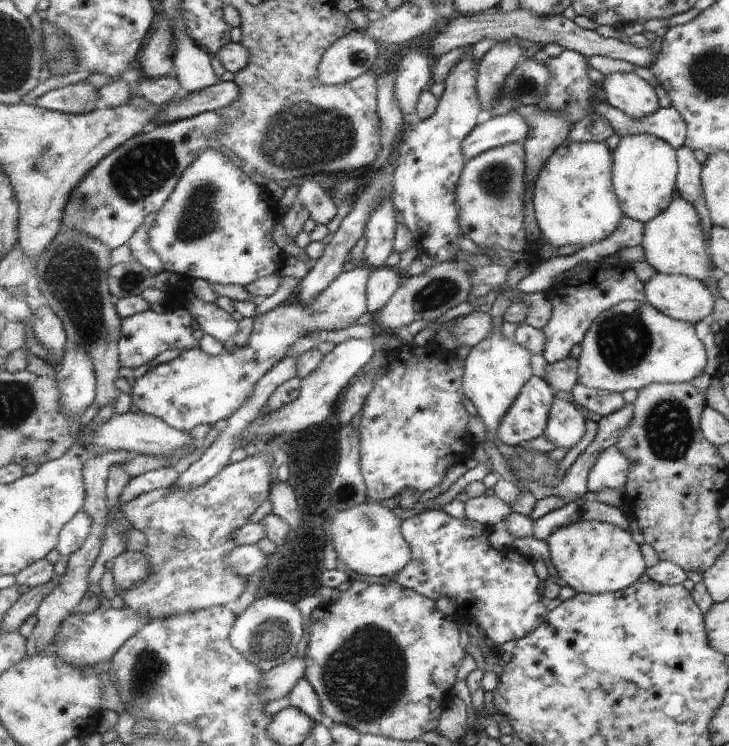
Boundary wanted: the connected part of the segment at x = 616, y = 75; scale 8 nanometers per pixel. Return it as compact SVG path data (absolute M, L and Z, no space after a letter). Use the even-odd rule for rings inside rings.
M613 72L604 76L601 86L605 100L635 120L651 116L661 108L653 86L634 73Z

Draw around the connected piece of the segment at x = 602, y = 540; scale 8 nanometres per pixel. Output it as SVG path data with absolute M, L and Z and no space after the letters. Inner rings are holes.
M581 520L555 530L546 541L558 576L577 593L617 592L645 579L648 567L641 546L621 526Z

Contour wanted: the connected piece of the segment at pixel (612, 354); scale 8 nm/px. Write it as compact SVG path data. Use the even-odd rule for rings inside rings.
M641 301L621 302L621 304L613 306L611 310L600 313L599 318L594 320L585 340L579 346L577 355L579 359L578 383L598 391L607 390L613 393L621 393L625 390L640 391L655 383L690 382L693 378L699 377L707 362L705 350L693 332L693 324L669 318L663 312L659 312L655 306Z

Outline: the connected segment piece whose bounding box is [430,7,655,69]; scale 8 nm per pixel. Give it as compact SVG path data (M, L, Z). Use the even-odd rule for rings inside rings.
M519 7L513 12L502 12L498 9L475 13L472 15L460 15L449 21L445 32L439 32L435 38L431 39L430 51L435 58L445 56L457 48L467 48L481 42L481 40L495 40L495 42L505 42L505 40L526 39L527 41L547 44L553 42L559 44L563 49L580 52L588 57L602 56L612 59L619 59L631 62L635 66L650 68L655 58L655 50L650 43L644 48L636 48L629 43L623 43L614 38L604 38L592 30L587 30L577 26L573 20L565 18L561 14L555 16L537 16L531 10L523 10Z

